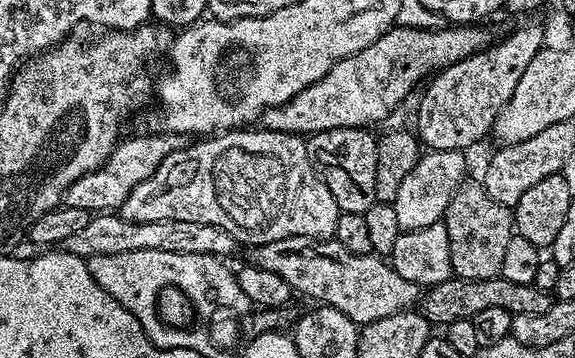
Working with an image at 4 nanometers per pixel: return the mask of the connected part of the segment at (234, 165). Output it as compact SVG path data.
M241 127L197 141L200 141L197 145L195 142L186 149L166 155L158 171L154 171L150 179L142 179L142 183L126 195L126 203L122 203L118 210L120 216L138 223L154 223L154 219L210 223L210 227L226 231L236 242L244 244L245 241L248 247L287 237L335 238L340 208L312 166L308 157L308 142L303 136L263 127Z

